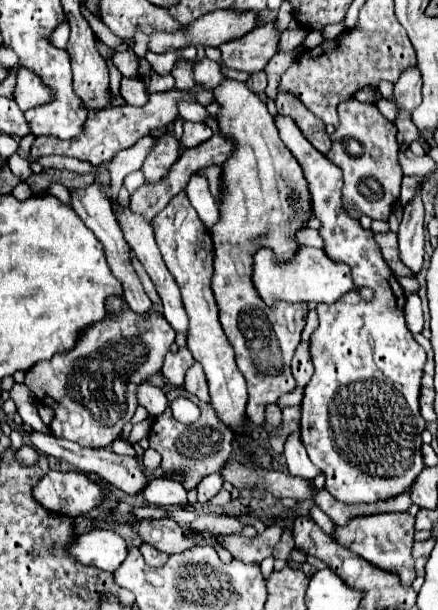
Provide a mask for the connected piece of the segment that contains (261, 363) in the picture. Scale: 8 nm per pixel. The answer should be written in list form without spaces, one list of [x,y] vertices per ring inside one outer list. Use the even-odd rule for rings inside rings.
[[[222,80],[220,86],[214,88],[214,102],[218,102],[220,110],[216,114],[218,134],[224,136],[234,144],[234,152],[222,164],[222,196],[218,196],[218,210],[220,220],[210,230],[214,240],[214,274],[212,274],[212,292],[216,296],[220,308],[220,322],[228,342],[236,352],[236,364],[242,376],[248,382],[248,404],[246,404],[246,418],[256,424],[264,426],[266,420],[266,406],[278,404],[282,394],[288,394],[296,388],[296,380],[290,372],[290,362],[294,356],[296,346],[300,344],[300,334],[306,326],[308,304],[290,304],[290,302],[274,302],[274,306],[264,304],[252,284],[252,266],[254,254],[260,248],[270,248],[274,252],[274,260],[288,262],[298,252],[300,244],[296,240],[296,232],[306,228],[308,218],[312,216],[312,200],[308,182],[304,172],[294,158],[294,154],[286,148],[280,140],[278,130],[274,126],[272,114],[266,110],[266,104],[246,86],[246,82],[238,80]]]

